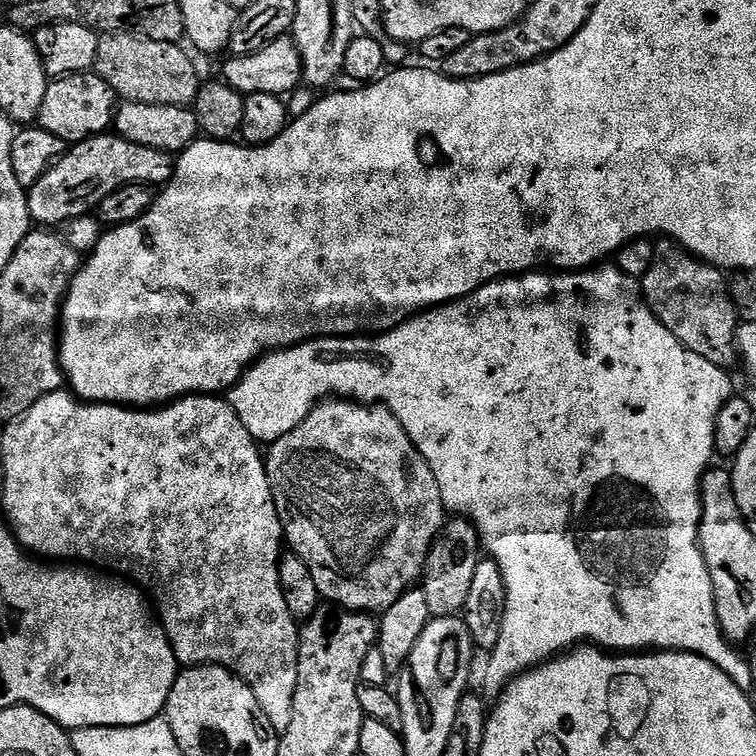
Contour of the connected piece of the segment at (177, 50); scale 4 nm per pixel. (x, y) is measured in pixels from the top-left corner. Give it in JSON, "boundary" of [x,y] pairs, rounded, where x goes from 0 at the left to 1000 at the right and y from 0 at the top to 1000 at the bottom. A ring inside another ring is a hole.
{"boundary":[[[140,42],[132,48],[130,71],[127,73],[128,101],[152,119],[155,128],[164,135],[183,135],[184,138],[218,138],[242,143],[253,139],[265,122],[267,102],[259,97],[254,79],[242,69],[238,58],[225,56],[204,56],[190,48],[176,48],[172,42]]]}

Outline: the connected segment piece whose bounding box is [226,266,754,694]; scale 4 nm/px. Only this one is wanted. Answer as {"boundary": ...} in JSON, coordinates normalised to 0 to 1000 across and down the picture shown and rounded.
{"boundary":[[[784,352],[765,360],[705,357],[685,365],[668,365],[640,376],[608,397],[567,407],[525,434],[483,443],[483,450],[437,444],[403,450],[388,460],[366,460],[364,466],[345,471],[304,515],[299,528],[315,553],[320,553],[320,563],[325,563],[336,581],[349,590],[384,574],[384,569],[403,556],[419,534],[435,526],[507,537],[519,544],[521,553],[532,558],[542,585],[548,585],[569,622],[574,622],[589,673],[604,684],[623,688],[635,705],[639,729],[648,733],[664,754],[669,770],[664,833],[659,839],[659,854],[648,860],[651,869],[640,889],[640,905],[655,918],[665,917],[698,885],[721,878],[774,849],[815,865],[847,865],[853,860],[917,862],[944,876],[944,881],[959,889],[978,910],[993,911],[997,896],[992,892],[988,872],[974,864],[978,861],[963,851],[950,828],[939,754],[934,754],[926,726],[926,634],[944,608],[947,554],[958,533],[971,522],[968,503],[959,488],[944,479],[934,479],[934,474],[902,458],[902,452],[870,426],[852,394],[848,377],[837,366],[813,352],[799,353],[804,352]]]}

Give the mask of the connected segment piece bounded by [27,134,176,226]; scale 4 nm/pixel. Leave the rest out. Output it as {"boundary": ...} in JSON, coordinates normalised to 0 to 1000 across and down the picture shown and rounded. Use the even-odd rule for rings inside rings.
{"boundary":[[[152,177],[120,180],[108,188],[94,192],[74,216],[45,241],[45,246],[36,250],[37,290],[48,299],[82,299],[104,286],[126,282],[127,274],[140,262],[140,257],[151,257],[168,243],[194,243],[197,246],[216,246],[233,231],[233,212],[229,202],[204,198],[204,193],[183,193],[183,188],[167,188],[167,183]]]}

